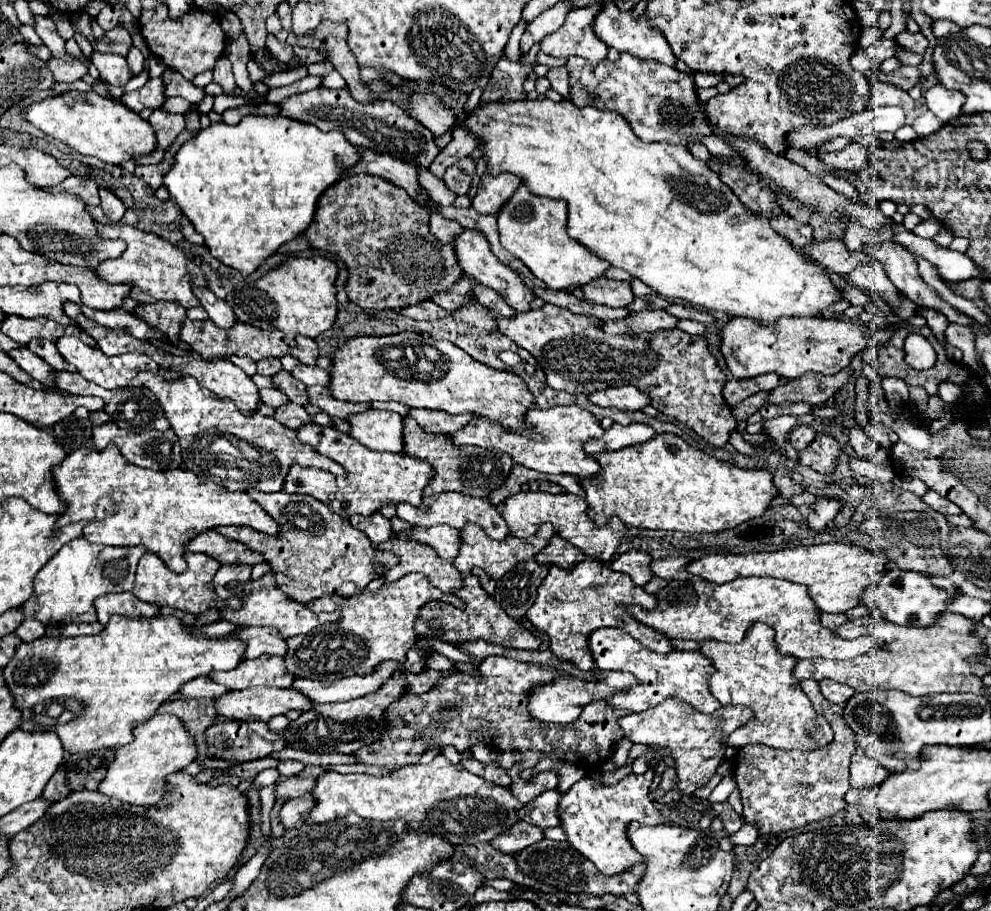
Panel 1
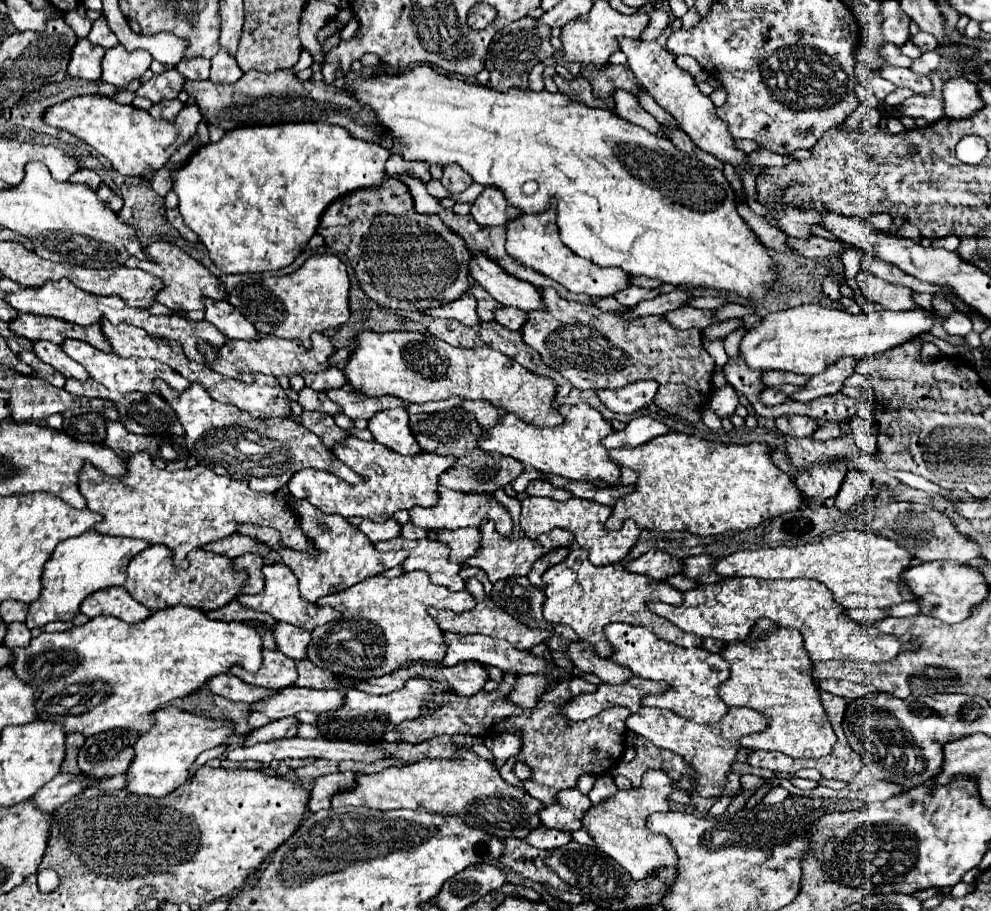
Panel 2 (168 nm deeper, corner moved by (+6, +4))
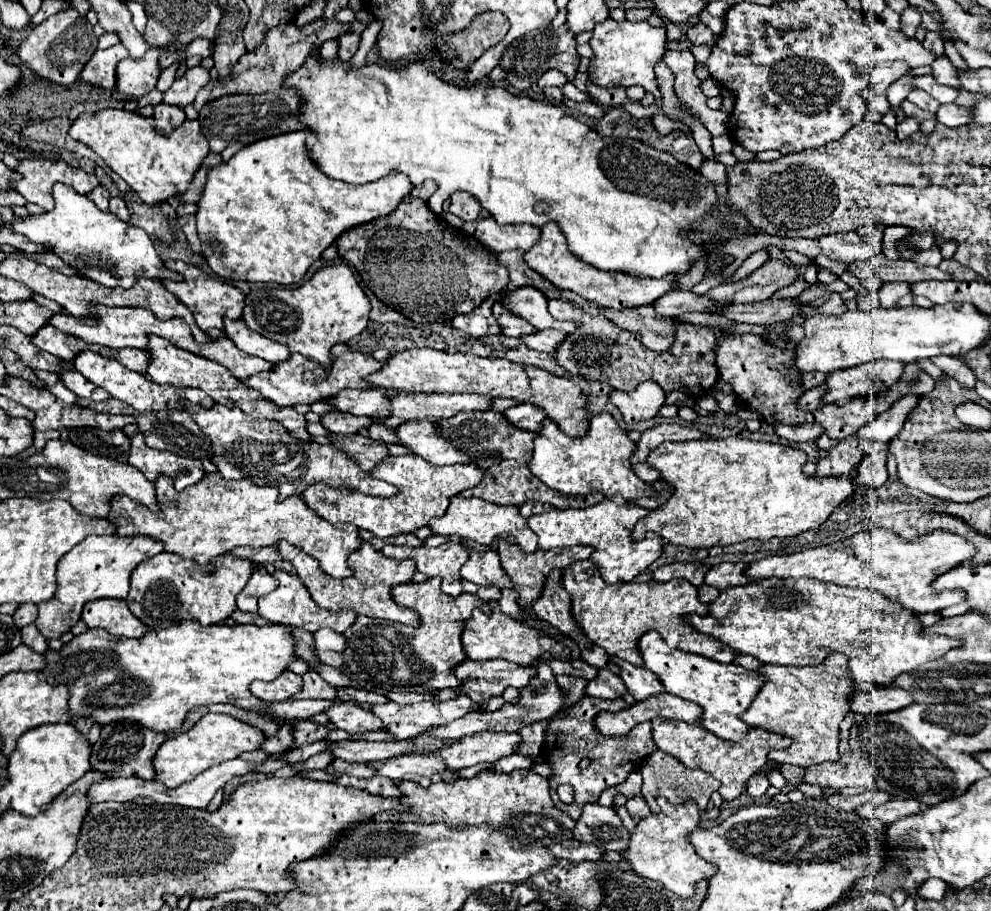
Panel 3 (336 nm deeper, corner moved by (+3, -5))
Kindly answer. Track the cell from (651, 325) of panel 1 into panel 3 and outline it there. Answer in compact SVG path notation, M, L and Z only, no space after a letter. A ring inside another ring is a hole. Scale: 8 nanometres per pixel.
M764 300L754 304L730 304L722 308L718 314L744 324L776 324L796 316L798 304L794 300Z

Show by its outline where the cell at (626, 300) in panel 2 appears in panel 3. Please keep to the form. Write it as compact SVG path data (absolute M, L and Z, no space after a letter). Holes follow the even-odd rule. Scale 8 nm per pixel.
M672 290L670 294L658 298L654 304L654 310L664 316L680 316L686 312L708 312L712 310L712 302L704 296L698 296L694 292L678 292Z

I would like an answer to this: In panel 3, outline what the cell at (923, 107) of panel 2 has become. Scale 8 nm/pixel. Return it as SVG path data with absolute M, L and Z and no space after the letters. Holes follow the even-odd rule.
M942 104L936 112L936 120L948 128L958 128L970 124L970 110L958 104Z

